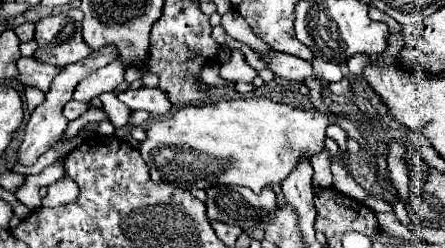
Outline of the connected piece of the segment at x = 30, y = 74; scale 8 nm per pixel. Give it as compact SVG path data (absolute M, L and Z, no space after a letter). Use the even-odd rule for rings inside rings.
M20 57L16 67L18 67L18 81L24 87L36 87L36 89L40 89L44 93L48 93L54 75L60 71L60 67L40 63L40 61L32 59L32 57Z

